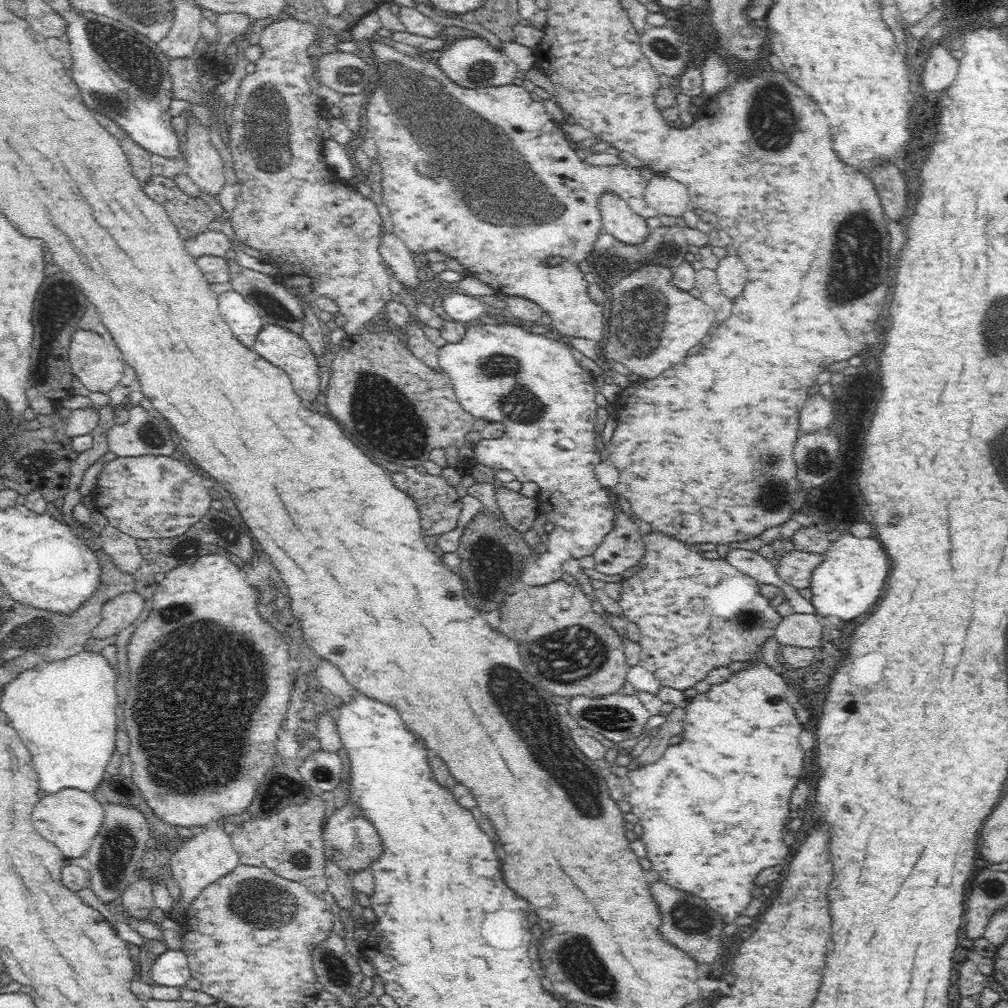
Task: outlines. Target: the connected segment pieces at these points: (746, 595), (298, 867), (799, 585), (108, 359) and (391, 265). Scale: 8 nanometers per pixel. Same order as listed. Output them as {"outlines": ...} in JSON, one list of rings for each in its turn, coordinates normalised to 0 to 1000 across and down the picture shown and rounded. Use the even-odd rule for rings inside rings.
{"outlines":[[[[639,526],[638,536],[641,541],[639,553],[634,558],[636,565],[633,569],[625,571],[618,575],[617,589],[615,589],[615,605],[619,607],[619,611],[624,618],[632,620],[635,625],[635,649],[633,649],[633,660],[645,666],[653,675],[656,681],[671,683],[673,685],[681,685],[685,681],[688,681],[690,677],[694,677],[696,673],[700,673],[700,669],[712,661],[722,661],[726,657],[744,657],[744,655],[753,655],[756,653],[756,645],[758,645],[758,637],[763,633],[768,632],[770,621],[775,617],[775,611],[769,606],[769,603],[764,599],[764,594],[758,592],[752,584],[752,576],[744,571],[737,569],[726,563],[720,556],[703,556],[700,555],[692,546],[689,541],[685,541],[656,528],[645,528]]],[[[308,793],[298,800],[290,800],[284,802],[278,808],[272,808],[268,812],[248,813],[247,814],[238,817],[227,827],[227,834],[230,836],[230,842],[234,844],[238,856],[247,857],[253,860],[266,860],[276,869],[280,871],[302,877],[307,884],[323,885],[324,869],[322,867],[323,851],[319,849],[319,833],[317,831],[317,821],[320,818],[320,813],[315,819],[315,823],[310,825],[308,829]]],[[[788,546],[777,549],[769,565],[780,580],[790,584],[802,584],[806,567],[815,556],[814,549]]],[[[75,325],[69,333],[67,345],[65,345],[65,356],[69,359],[71,371],[76,374],[78,379],[85,385],[93,389],[107,390],[115,383],[123,372],[123,357],[118,345],[101,332],[91,329],[91,327],[81,327]]],[[[390,231],[379,236],[376,249],[383,268],[397,282],[405,285],[418,284],[417,278],[413,274],[415,269],[413,259],[409,256],[408,250]]]]}

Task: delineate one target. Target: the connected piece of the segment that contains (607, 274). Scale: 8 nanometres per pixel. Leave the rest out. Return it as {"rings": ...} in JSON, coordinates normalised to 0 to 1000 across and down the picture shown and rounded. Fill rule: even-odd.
{"rings":[[[657,223],[653,226],[647,226],[643,236],[637,242],[625,244],[625,242],[613,240],[607,232],[596,230],[587,243],[588,254],[592,254],[589,258],[589,267],[581,272],[579,277],[583,283],[586,283],[591,281],[591,277],[595,274],[599,280],[607,284],[619,272],[625,272],[627,268],[637,268],[635,264],[641,264],[641,262],[649,262],[649,266],[661,264],[661,266],[667,268],[675,265],[681,259],[680,253],[685,250],[684,245],[686,243],[693,246],[704,243],[703,233],[695,230],[692,226],[685,226],[682,223]]]}

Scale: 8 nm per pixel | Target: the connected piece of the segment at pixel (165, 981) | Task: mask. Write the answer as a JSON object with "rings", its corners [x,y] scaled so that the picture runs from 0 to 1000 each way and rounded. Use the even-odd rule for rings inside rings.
{"rings":[[[182,942],[160,944],[150,956],[149,972],[161,978],[182,979],[189,971],[186,947]]]}

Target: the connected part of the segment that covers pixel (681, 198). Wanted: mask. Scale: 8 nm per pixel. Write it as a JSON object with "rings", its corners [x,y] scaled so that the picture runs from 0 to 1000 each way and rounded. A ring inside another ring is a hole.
{"rings":[[[645,173],[638,188],[638,197],[654,213],[676,216],[679,208],[688,205],[681,186],[659,174]]]}

